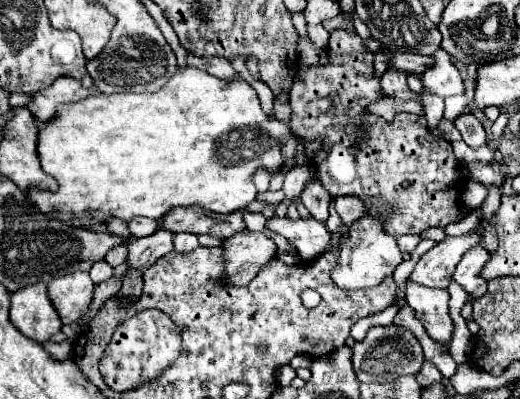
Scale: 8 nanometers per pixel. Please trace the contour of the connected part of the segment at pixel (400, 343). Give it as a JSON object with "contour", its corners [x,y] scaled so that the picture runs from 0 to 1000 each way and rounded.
{"contour":[[[760,812],[721,817],[706,832],[702,852],[683,857],[675,907],[690,957],[752,957],[771,937],[802,937],[813,912],[813,877],[802,847],[779,822],[767,822]]]}

